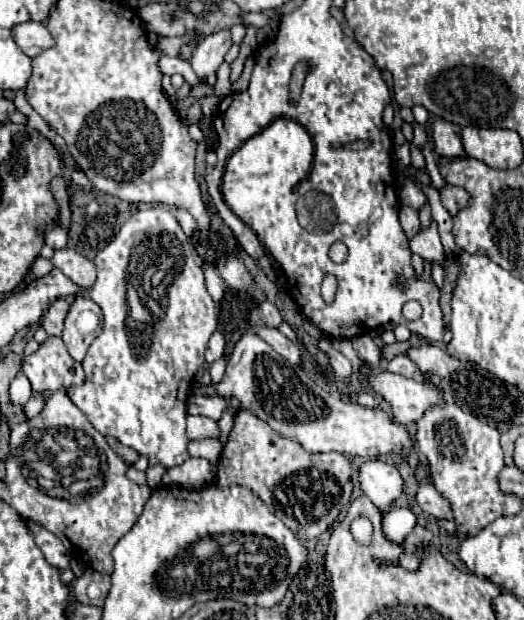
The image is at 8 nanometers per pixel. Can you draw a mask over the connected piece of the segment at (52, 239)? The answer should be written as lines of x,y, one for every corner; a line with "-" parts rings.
52,224
52,226
44,228
44,242
48,246
52,246
54,250
64,248
66,246
66,240
68,240
68,232
60,224

